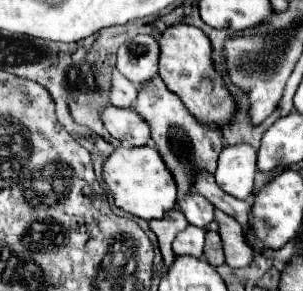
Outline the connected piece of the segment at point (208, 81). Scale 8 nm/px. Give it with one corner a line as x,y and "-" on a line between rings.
177,23
171,25
163,31
161,39
159,39
159,47
161,47
161,55
159,55
159,77
165,81
165,85
179,95
179,99
183,101
183,105
187,107
187,111
203,125
209,127
225,127
235,119
237,113
237,103
231,95
231,91
227,89
223,75
215,69
213,63
213,47
209,37
193,27
193,25
185,25
185,23

